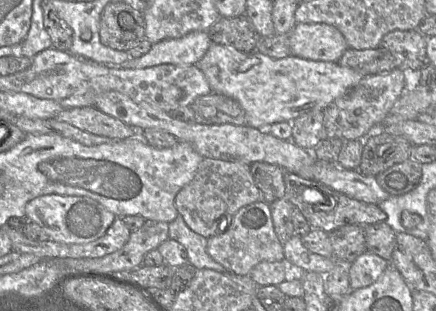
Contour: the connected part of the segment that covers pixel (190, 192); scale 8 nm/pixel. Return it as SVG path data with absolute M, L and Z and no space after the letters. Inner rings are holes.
M204 158L194 178L177 193L175 205L188 227L195 233L209 239L225 232L233 216L240 208L260 200L262 200L261 191L253 181L250 164L241 161ZM206 197L220 197L226 205L226 211L223 216L211 223L205 222L200 216L200 203Z

